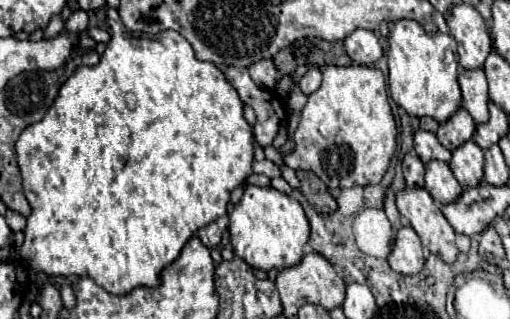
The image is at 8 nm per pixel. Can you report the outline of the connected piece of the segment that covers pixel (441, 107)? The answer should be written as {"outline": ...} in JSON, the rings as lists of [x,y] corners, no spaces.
{"outline":[[[399,20],[393,24],[391,36],[389,36],[389,94],[395,100],[397,106],[401,106],[409,116],[431,116],[439,124],[447,122],[459,108],[461,108],[461,88],[457,82],[457,68],[459,68],[459,56],[455,52],[455,40],[449,34],[437,32],[429,36],[423,26],[415,20]]]}

